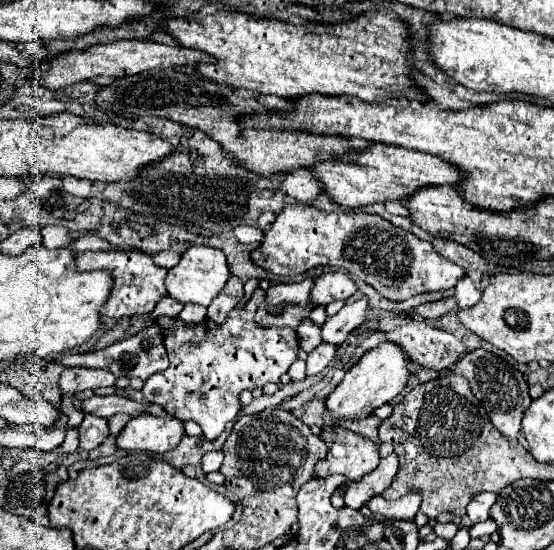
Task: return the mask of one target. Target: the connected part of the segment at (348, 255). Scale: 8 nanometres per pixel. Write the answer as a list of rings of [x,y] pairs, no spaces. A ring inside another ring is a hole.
[[[286,203],[284,209],[276,215],[276,221],[264,233],[260,247],[254,249],[250,255],[256,265],[260,265],[262,269],[276,273],[276,275],[298,275],[316,265],[340,267],[340,269],[350,271],[354,277],[366,281],[378,293],[382,293],[384,297],[388,297],[392,301],[404,301],[412,295],[426,293],[426,291],[452,289],[464,277],[464,267],[456,267],[456,263],[438,255],[430,241],[422,241],[422,239],[414,237],[410,231],[394,227],[390,221],[386,221],[380,215],[354,213],[354,211],[326,213],[326,211],[316,209],[314,205],[304,205],[304,203]]]

